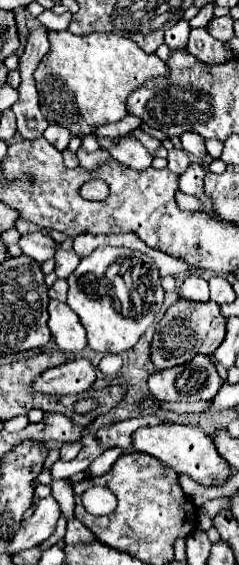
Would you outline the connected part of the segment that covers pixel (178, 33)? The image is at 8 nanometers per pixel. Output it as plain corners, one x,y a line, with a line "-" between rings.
180,20
176,24
176,28
170,28
168,30
168,36
164,38
164,42
170,46
170,48
176,48
176,50
184,50
188,44
188,36
190,36
190,22
188,20

